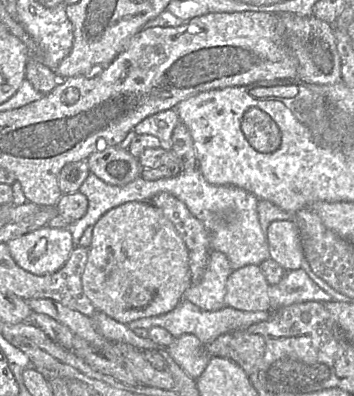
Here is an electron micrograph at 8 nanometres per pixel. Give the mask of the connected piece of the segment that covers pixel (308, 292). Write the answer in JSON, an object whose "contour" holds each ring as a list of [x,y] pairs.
{"contour":[[[302,268],[287,271],[278,284],[270,285],[268,296],[270,313],[295,303],[329,302],[334,300]]]}

